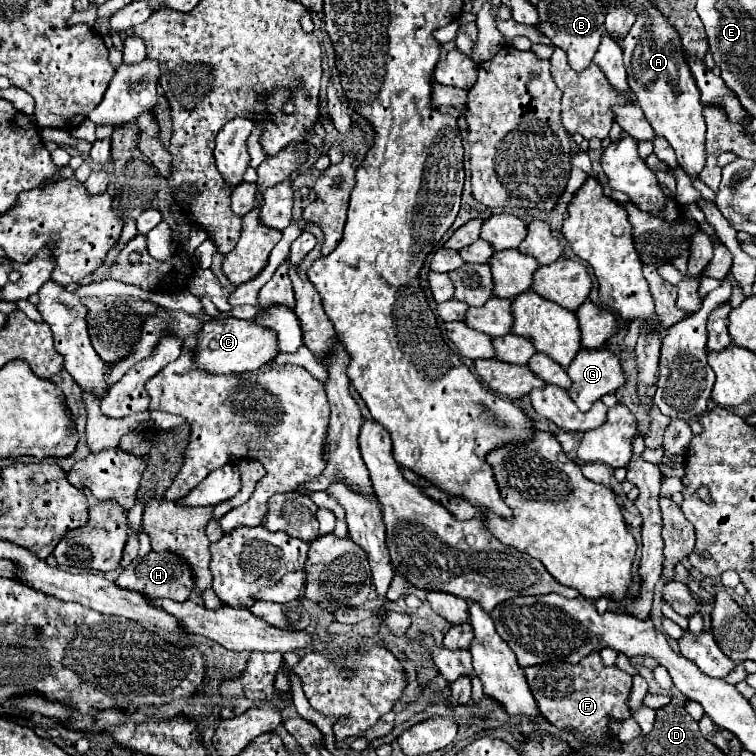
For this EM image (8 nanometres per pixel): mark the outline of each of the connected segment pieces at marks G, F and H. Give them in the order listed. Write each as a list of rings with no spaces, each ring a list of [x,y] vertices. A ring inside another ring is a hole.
[[[582,348],[566,372],[572,378],[568,396],[582,412],[588,412],[596,400],[616,392],[624,384],[620,360],[608,348]]]
[[[588,654],[578,666],[570,664],[540,664],[524,670],[532,696],[540,708],[540,712],[558,728],[570,726],[572,732],[588,742],[606,742],[610,736],[608,720],[626,720],[630,718],[630,710],[626,706],[626,698],[632,690],[632,676],[618,666],[604,666],[600,654]]]
[[[150,552],[148,556],[144,558],[136,558],[132,564],[128,564],[118,580],[116,580],[116,586],[122,586],[122,588],[128,588],[128,590],[136,590],[136,592],[142,592],[150,598],[170,598],[170,600],[176,600],[176,602],[182,602],[190,596],[192,588],[194,588],[194,582],[192,582],[192,574],[186,566],[186,562],[180,562],[180,558],[172,558],[170,554],[156,554],[156,552]]]

